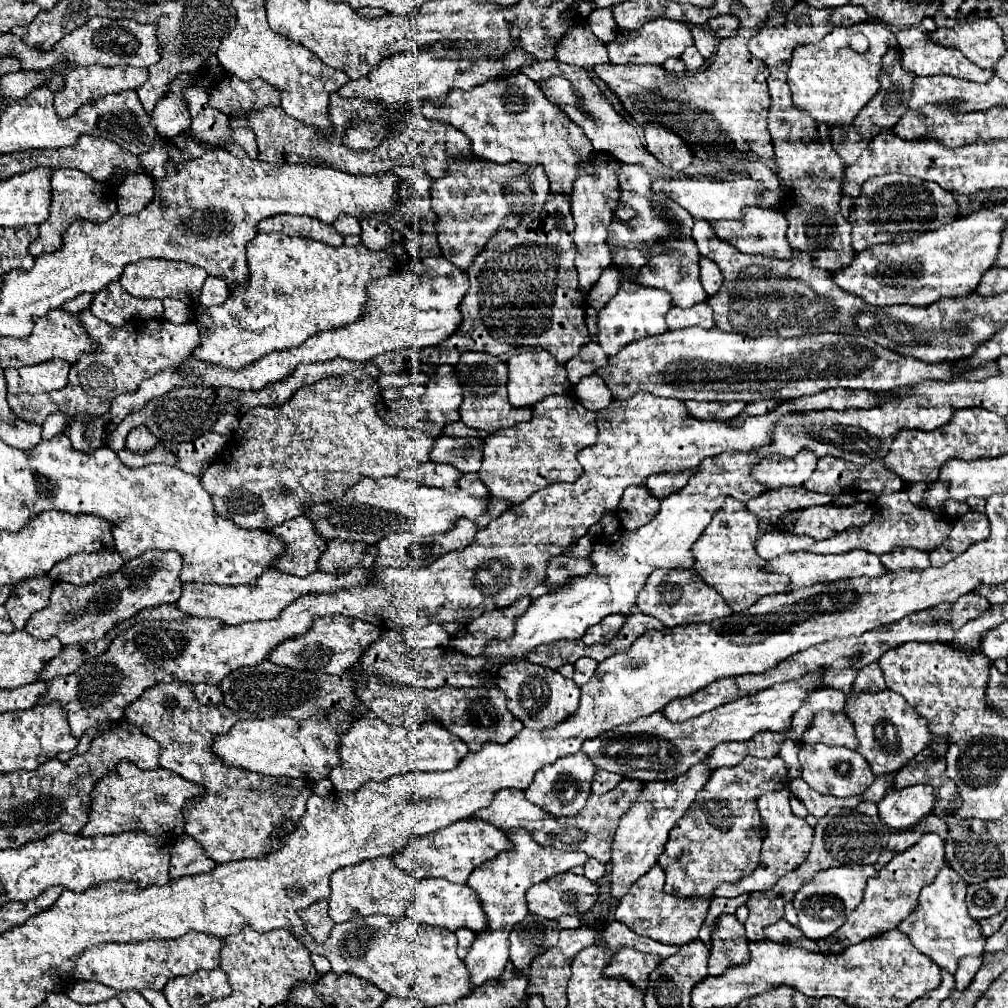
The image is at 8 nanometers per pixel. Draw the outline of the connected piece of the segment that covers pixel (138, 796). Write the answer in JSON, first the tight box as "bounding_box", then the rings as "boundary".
{"bounding_box":[81,760,203,838],"boundary":[[[123,760],[119,762],[109,774],[95,782],[91,790],[91,804],[89,804],[89,820],[81,828],[81,836],[99,836],[99,834],[121,834],[121,832],[145,832],[153,838],[181,834],[185,820],[183,820],[183,806],[187,800],[203,794],[199,784],[183,780],[179,774],[155,768],[155,770],[141,770],[133,762]]]}

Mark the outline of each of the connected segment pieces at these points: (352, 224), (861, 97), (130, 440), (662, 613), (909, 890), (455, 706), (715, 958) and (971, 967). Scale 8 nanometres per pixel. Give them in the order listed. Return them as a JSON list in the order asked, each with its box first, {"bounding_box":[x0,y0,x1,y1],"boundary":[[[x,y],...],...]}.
[{"bounding_box":[335,214,361,236],"boundary":[[[343,214],[339,220],[335,220],[335,230],[339,232],[339,234],[343,234],[343,236],[347,236],[347,234],[359,234],[361,232],[361,228],[359,228],[359,220],[355,218],[355,216],[351,216],[351,214]]]},{"bounding_box":[787,20,897,126],"boundary":[[[873,20],[851,28],[835,28],[819,44],[797,46],[787,70],[793,104],[827,126],[849,126],[855,112],[879,90],[881,56],[889,46],[897,46],[895,34]]]},{"bounding_box":[125,428,157,452],"boundary":[[[135,428],[129,432],[125,448],[129,448],[131,452],[149,452],[155,444],[157,440],[147,432],[147,428]]]},{"bounding_box":[635,568,731,628],"boundary":[[[693,568],[691,570],[655,570],[647,578],[643,590],[637,594],[635,610],[649,614],[661,620],[665,626],[673,628],[679,624],[693,624],[693,622],[711,622],[715,618],[731,616],[729,604],[719,596],[719,592],[709,586]]]},{"bounding_box":[831,834,945,946],"boundary":[[[923,834],[917,844],[895,854],[893,860],[885,864],[877,876],[867,880],[867,888],[861,904],[847,916],[847,922],[831,938],[843,942],[843,946],[849,946],[849,944],[857,944],[859,940],[879,936],[887,930],[897,928],[899,922],[909,916],[911,908],[915,908],[915,900],[921,888],[927,886],[937,876],[937,870],[943,864],[945,864],[943,840],[937,834]]]},{"bounding_box":[357,678,523,752],"boundary":[[[367,678],[367,684],[359,684],[357,696],[377,718],[391,726],[415,726],[425,720],[439,720],[451,734],[459,736],[469,746],[469,752],[477,752],[487,740],[505,744],[523,728],[523,724],[507,710],[505,696],[499,688],[395,688],[385,686],[381,680]]]},{"bounding_box":[709,914,749,976],"boundary":[[[721,914],[711,930],[711,954],[709,974],[719,976],[731,964],[745,964],[749,960],[749,940],[743,932],[743,924],[735,914]]]},{"bounding_box":[954,957,981,990],"boundary":[[[964,957],[960,959],[954,974],[955,988],[957,990],[968,988],[977,970],[979,970],[979,966],[981,966],[981,958]]]}]

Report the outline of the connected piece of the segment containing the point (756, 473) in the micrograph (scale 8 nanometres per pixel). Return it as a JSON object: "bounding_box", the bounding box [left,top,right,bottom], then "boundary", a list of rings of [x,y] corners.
{"bounding_box":[751,448,817,490],"boundary":[[[803,448],[795,458],[763,458],[751,468],[751,476],[769,490],[801,486],[817,466],[817,456]]]}

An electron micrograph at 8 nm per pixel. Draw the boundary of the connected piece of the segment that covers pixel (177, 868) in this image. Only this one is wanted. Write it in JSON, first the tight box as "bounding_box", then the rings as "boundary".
{"bounding_box":[169,832,217,878],"boundary":[[[185,832],[177,838],[177,844],[171,850],[171,870],[169,870],[171,878],[193,876],[199,874],[199,870],[211,872],[215,866],[217,862],[203,852],[201,844],[195,838],[185,836]]]}

